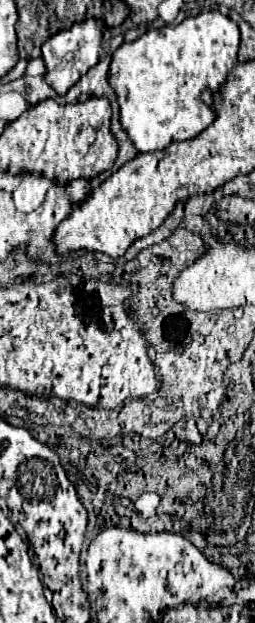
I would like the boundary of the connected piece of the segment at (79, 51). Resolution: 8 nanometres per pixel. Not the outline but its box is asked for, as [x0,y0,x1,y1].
[41,19,103,95]

